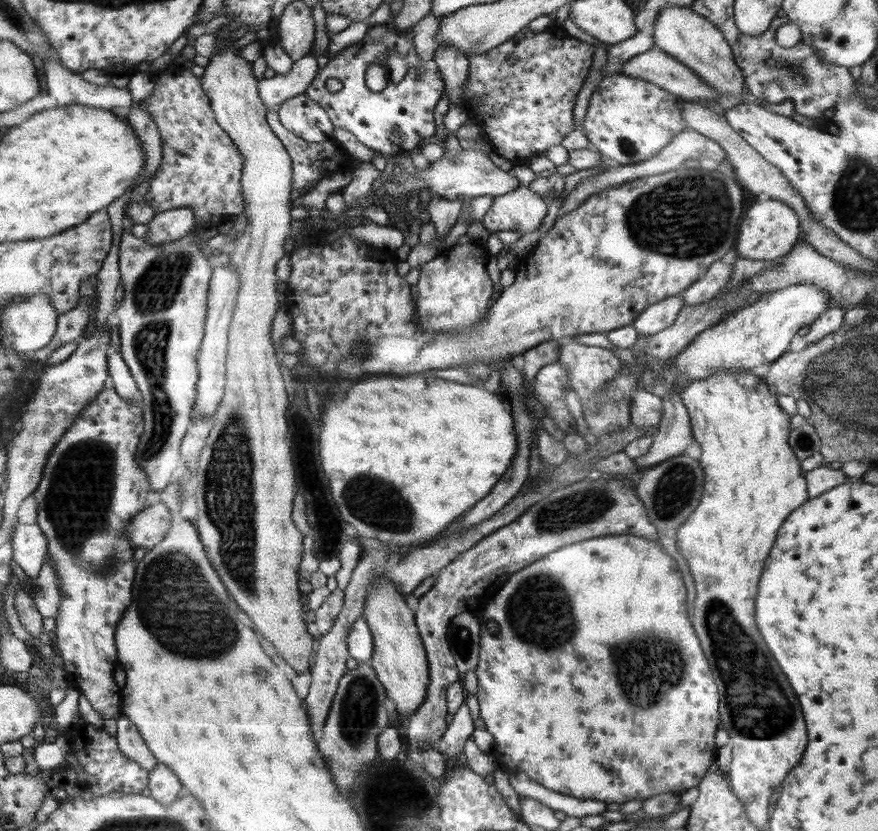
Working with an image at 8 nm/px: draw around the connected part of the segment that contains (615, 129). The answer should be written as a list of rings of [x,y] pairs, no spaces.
[[[622,74],[608,75],[596,86],[596,90],[590,96],[590,102],[586,111],[584,134],[589,145],[594,147],[604,159],[610,160],[615,165],[636,164],[656,156],[663,150],[676,134],[685,131],[687,122],[682,118],[683,100],[666,90],[640,78],[631,78]]]

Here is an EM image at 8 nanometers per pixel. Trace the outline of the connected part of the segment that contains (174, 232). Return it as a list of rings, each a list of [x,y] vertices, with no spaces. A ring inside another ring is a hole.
[[[188,208],[158,212],[146,225],[149,231],[144,240],[152,246],[178,240],[197,230],[194,214]]]

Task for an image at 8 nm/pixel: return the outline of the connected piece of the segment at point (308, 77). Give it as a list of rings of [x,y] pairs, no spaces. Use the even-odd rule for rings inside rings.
[[[309,53],[293,63],[288,74],[276,74],[274,78],[258,81],[258,98],[264,108],[281,106],[286,100],[305,93],[318,72],[318,62]]]

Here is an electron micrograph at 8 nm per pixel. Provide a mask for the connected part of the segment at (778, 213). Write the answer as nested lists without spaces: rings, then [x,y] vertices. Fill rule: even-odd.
[[[769,199],[766,202],[752,204],[746,212],[746,218],[740,224],[740,236],[735,244],[738,257],[750,260],[776,260],[788,255],[802,235],[798,215],[794,209],[778,201]]]

